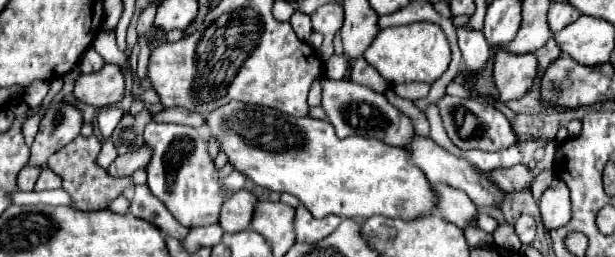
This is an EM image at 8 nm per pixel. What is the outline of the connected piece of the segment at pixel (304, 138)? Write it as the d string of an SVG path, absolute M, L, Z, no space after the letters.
M230 102L212 110L206 116L206 126L234 170L262 188L296 196L314 218L336 214L360 220L380 214L412 220L436 208L432 186L422 170L408 162L406 148L388 146L374 138L338 138L328 120L294 118L280 114L280 110L268 110L268 106Z

